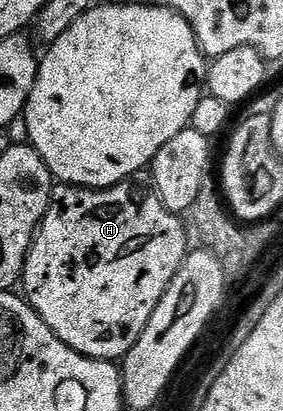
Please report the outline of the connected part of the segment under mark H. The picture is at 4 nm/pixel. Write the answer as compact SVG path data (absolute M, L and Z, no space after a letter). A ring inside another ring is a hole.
M130 178L119 182L110 188L76 188L73 184L58 183L54 187L47 210L43 214L41 224L37 228L37 233L33 235L33 245L29 248L29 253L25 259L25 270L21 274L20 283L25 284L24 299L29 301L29 305L47 322L51 329L64 344L71 346L79 354L90 356L96 360L107 360L110 362L120 361L132 348L135 342L143 334L147 322L151 322L151 314L155 314L155 306L163 298L167 286L171 286L171 278L186 263L185 256L185 228L181 225L181 220L176 216L176 211L171 210L170 205L158 198L152 183L141 181L141 178Z

